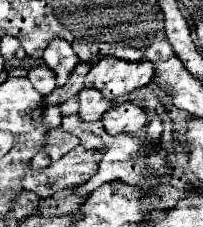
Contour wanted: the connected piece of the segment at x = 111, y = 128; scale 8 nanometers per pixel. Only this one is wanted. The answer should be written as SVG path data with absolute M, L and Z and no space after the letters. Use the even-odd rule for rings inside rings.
M121 102L119 106L113 106L103 114L103 126L107 134L119 136L119 134L135 134L147 124L147 114L143 108L131 104L131 102Z

